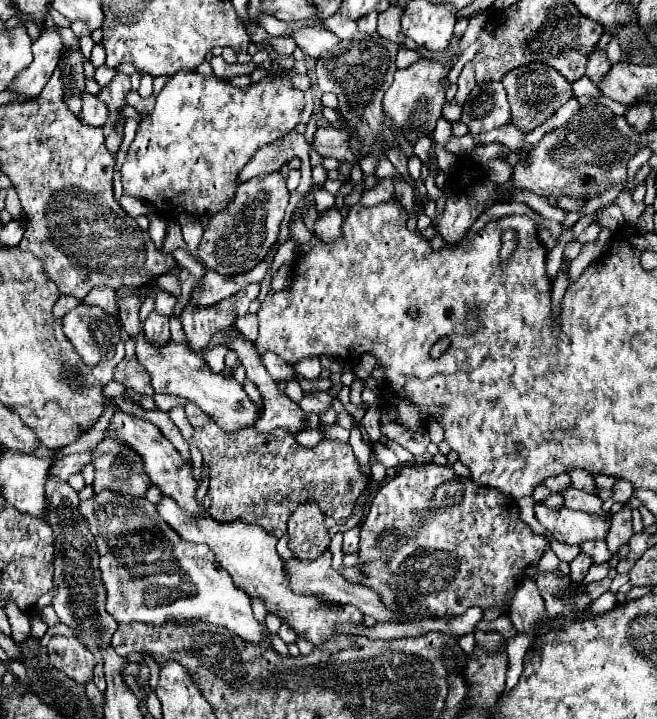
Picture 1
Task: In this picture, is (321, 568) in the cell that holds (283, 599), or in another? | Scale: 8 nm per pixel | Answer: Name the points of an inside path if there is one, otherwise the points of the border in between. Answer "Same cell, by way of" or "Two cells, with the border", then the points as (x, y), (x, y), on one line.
Two cells, with the border (284, 561), (287, 586), (290, 587), (290, 591), (294, 592), (294, 595), (314, 597), (324, 600), (329, 605), (355, 607), (364, 616)

